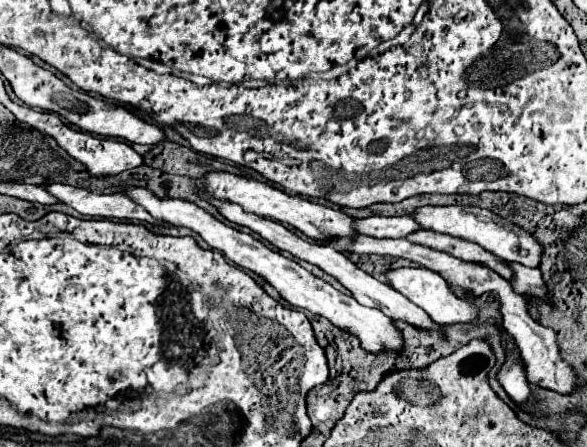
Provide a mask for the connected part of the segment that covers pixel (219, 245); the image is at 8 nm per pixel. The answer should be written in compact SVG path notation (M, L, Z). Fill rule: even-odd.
M120 189L122 195L132 197L138 205L142 205L156 221L166 221L172 225L180 225L180 227L188 227L192 231L196 231L212 249L222 251L232 263L236 263L238 267L244 267L252 273L258 273L260 277L264 277L268 283L274 285L274 289L294 307L306 309L314 315L322 315L326 319L330 319L336 327L350 331L354 335L360 337L360 343L366 351L370 353L380 353L380 351L400 351L402 347L402 335L400 331L392 325L390 317L386 317L382 311L372 309L372 307L364 307L358 301L354 301L352 295L344 295L340 291L336 291L330 283L314 277L312 273L308 273L304 267L300 267L294 259L284 257L278 251L268 249L262 241L254 239L250 233L236 229L230 223L218 221L216 217L212 217L208 211L200 209L196 203L192 201L180 201L180 199L162 199L162 197L154 197L154 193L150 193L148 189Z

